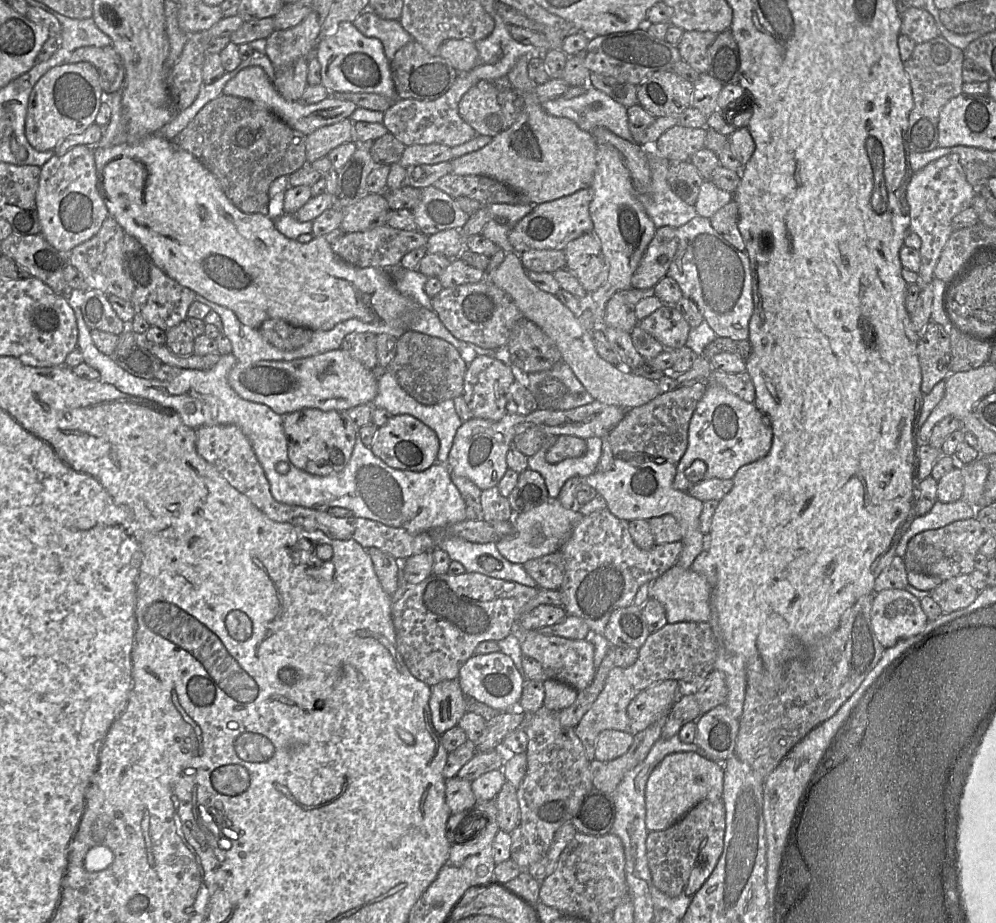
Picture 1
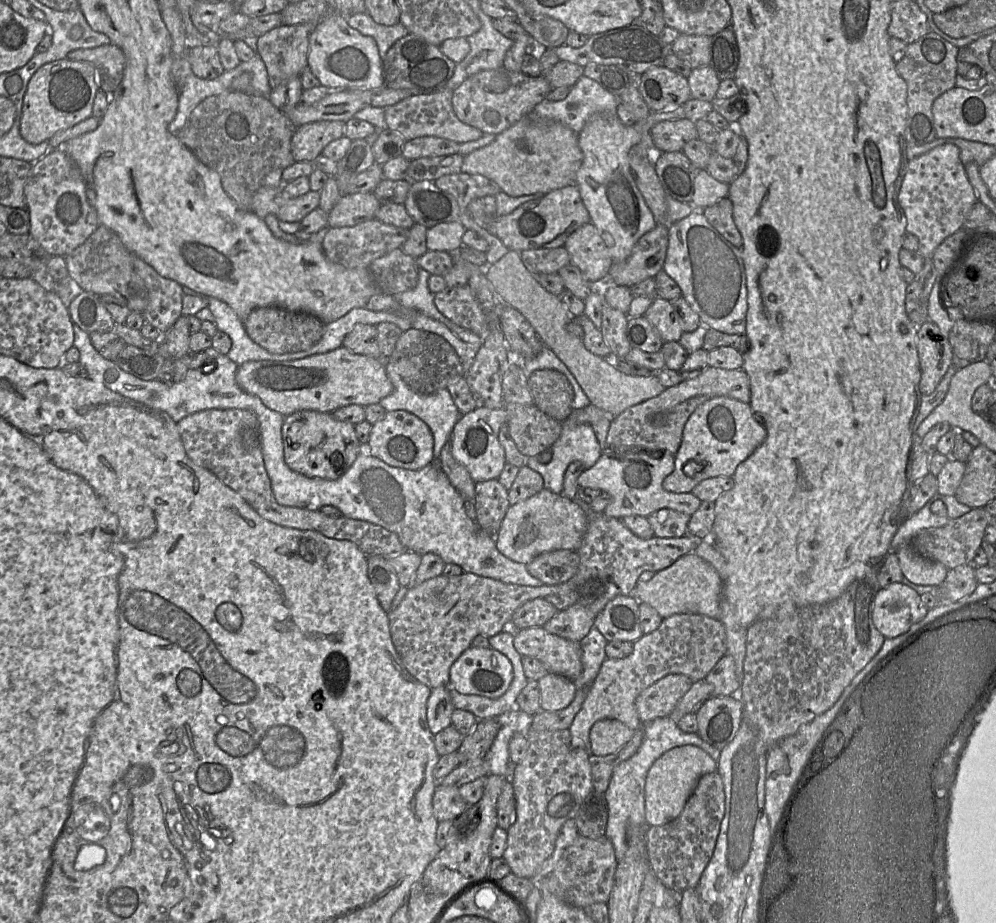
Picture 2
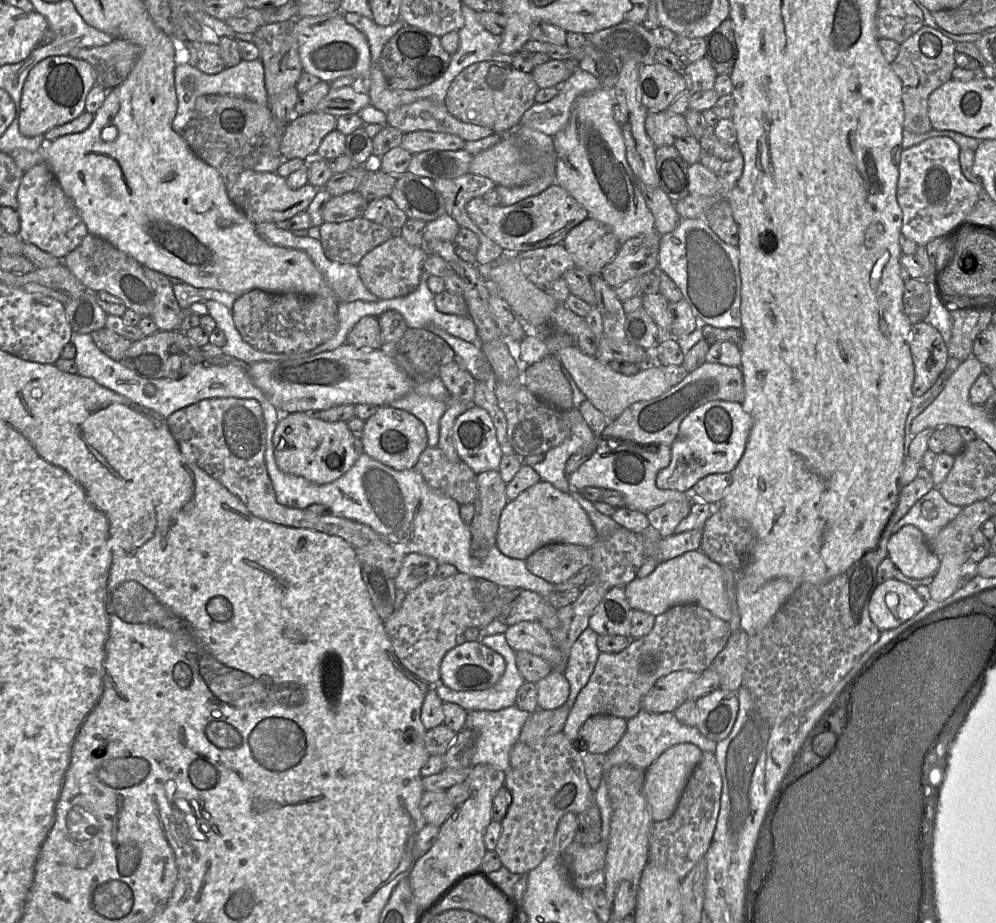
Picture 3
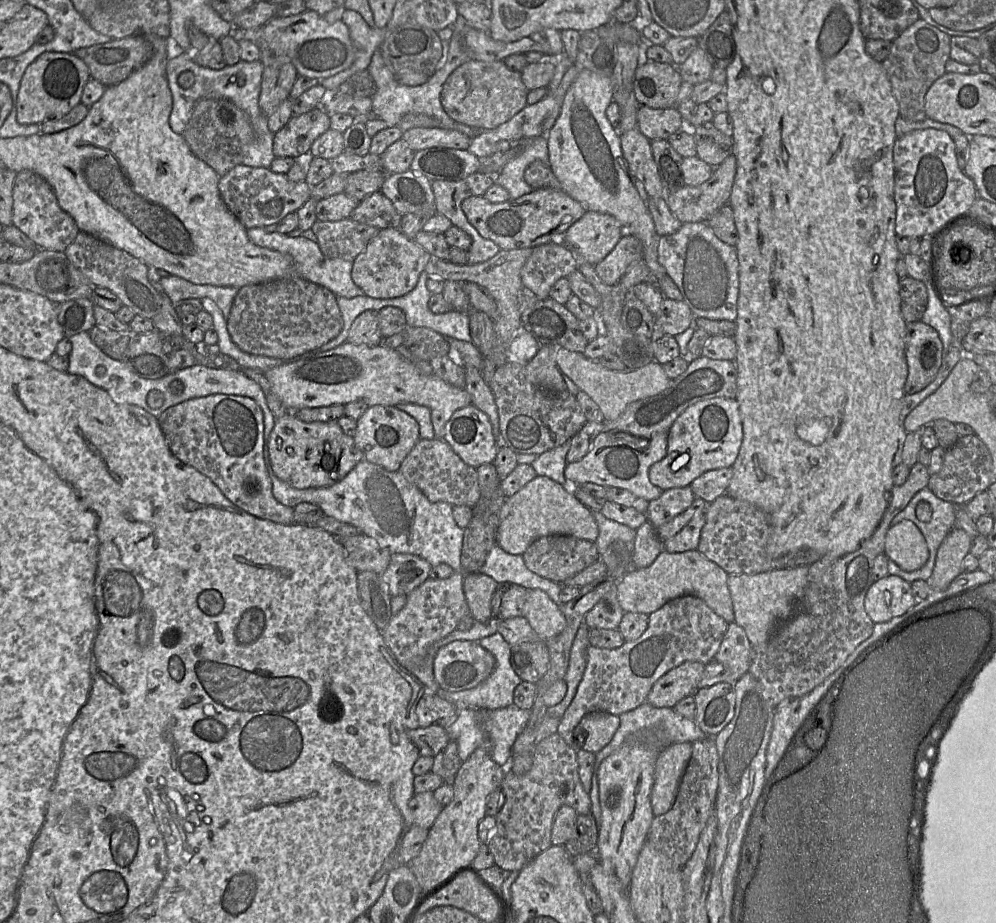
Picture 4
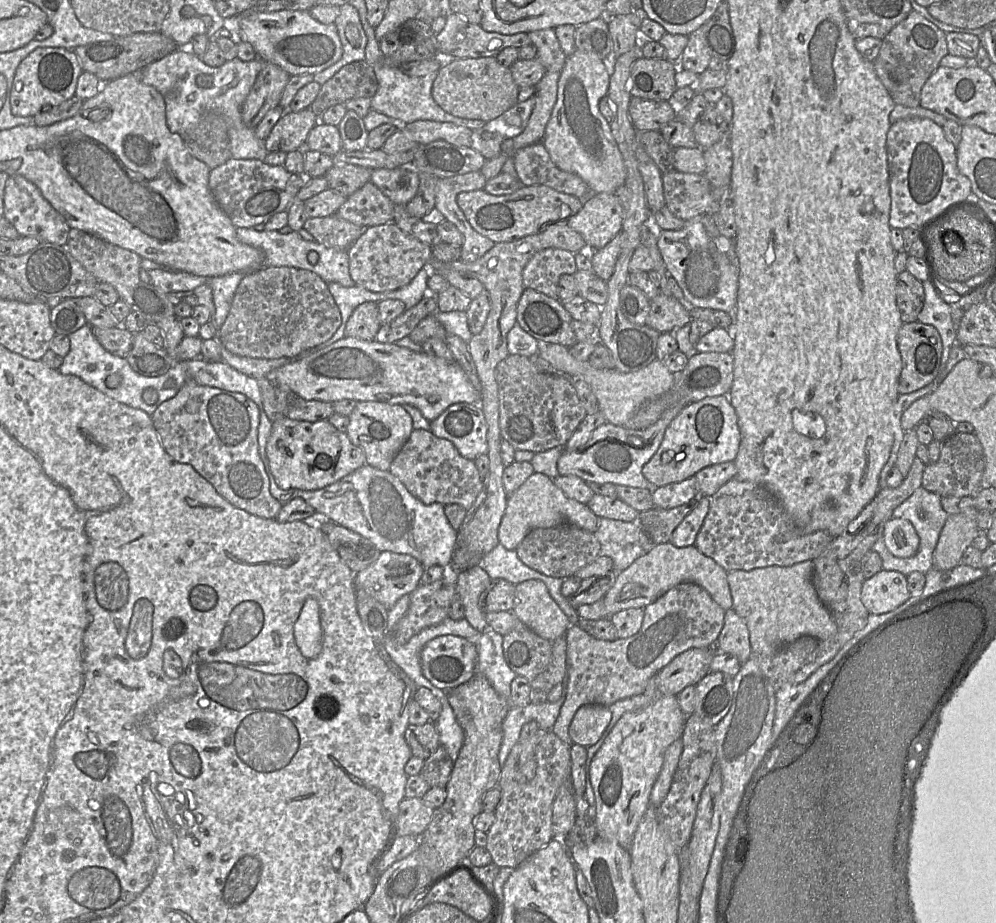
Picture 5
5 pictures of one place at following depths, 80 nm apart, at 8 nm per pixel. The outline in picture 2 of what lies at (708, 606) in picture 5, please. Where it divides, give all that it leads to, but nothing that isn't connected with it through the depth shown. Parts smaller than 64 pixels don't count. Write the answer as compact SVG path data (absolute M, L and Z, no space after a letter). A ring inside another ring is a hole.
M674 614L664 618L659 627L633 643L632 653L622 659L606 658L587 690L586 698L569 731L591 754L590 729L602 719L615 719L631 730L642 728L635 700L642 691L669 674L683 674L692 682L705 679L718 660L726 654L724 625L702 614Z

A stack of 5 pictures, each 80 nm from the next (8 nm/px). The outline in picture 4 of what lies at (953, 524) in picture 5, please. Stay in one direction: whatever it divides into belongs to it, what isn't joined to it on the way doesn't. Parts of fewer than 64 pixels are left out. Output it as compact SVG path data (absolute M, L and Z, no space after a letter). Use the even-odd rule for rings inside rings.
M957 527L946 535L937 550L932 575L927 580L932 589L946 589L962 572L962 562L970 552L971 540L963 529Z

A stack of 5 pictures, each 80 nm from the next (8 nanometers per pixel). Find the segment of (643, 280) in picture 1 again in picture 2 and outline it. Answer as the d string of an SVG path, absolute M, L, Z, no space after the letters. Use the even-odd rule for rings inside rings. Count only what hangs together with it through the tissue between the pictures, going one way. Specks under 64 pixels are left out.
M657 225L645 233L626 260L612 264L607 284L632 287L647 278L655 278L657 273L663 270L669 242L669 227Z

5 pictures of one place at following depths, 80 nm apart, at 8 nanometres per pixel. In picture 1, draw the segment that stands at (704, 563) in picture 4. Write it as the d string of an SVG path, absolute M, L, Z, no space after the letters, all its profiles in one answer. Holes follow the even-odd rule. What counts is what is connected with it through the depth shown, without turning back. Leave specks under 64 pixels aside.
M673 565L649 585L649 596L658 600L665 608L669 623L677 622L708 622L711 614L710 597L712 587L701 575L691 568L684 569Z

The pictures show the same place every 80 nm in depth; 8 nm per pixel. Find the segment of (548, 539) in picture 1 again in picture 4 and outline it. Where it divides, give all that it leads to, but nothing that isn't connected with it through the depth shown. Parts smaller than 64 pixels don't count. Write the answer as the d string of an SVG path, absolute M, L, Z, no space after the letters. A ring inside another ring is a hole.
M537 475L522 489L506 498L501 508L496 543L507 553L523 555L538 538L568 535L596 542L598 526L591 510L567 492L562 485L546 476Z

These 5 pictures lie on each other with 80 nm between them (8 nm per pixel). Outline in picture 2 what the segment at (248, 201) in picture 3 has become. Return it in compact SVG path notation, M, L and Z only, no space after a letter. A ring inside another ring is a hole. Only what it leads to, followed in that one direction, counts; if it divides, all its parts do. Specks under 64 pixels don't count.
M262 185L253 195L251 212L261 219L273 214L280 221L300 222L318 208L319 202L319 191L309 190L301 196L290 198L283 192L283 185L280 188Z

